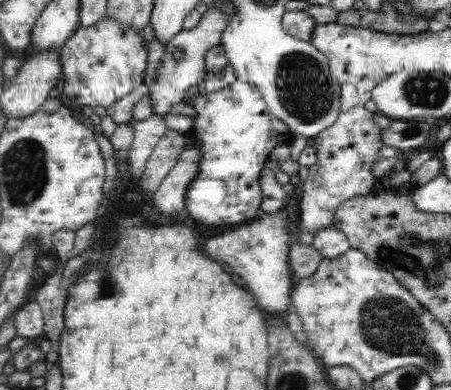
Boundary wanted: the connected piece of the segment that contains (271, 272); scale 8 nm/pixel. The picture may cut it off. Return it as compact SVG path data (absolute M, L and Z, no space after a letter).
M285 210L263 214L261 220L251 222L249 226L237 228L235 232L225 233L223 236L213 236L203 240L201 249L215 259L219 264L229 264L251 288L259 305L265 312L275 312L281 318L287 316L287 308L291 306L291 272L289 272L289 218Z

